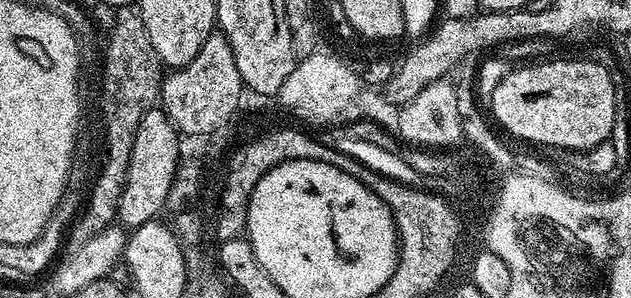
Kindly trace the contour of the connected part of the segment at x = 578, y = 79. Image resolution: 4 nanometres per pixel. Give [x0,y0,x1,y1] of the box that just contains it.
[489,58,615,152]

